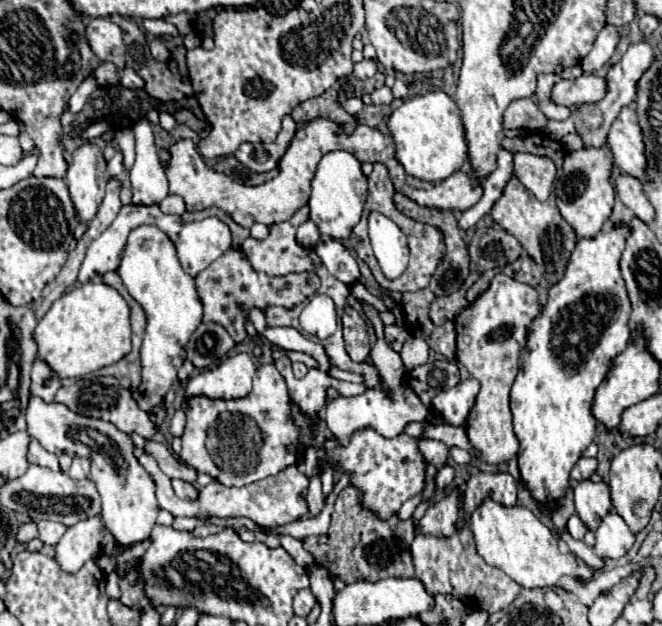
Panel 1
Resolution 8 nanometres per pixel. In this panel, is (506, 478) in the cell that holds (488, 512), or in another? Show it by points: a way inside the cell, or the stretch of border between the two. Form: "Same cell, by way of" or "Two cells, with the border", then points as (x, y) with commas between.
Two cells, with the border (466, 521), (469, 520), (476, 507), (487, 498), (508, 507), (517, 505)

